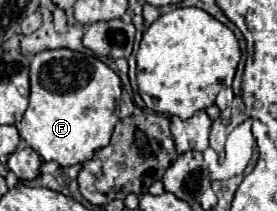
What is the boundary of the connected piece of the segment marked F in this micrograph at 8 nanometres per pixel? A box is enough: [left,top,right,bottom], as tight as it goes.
[19,48,121,166]

